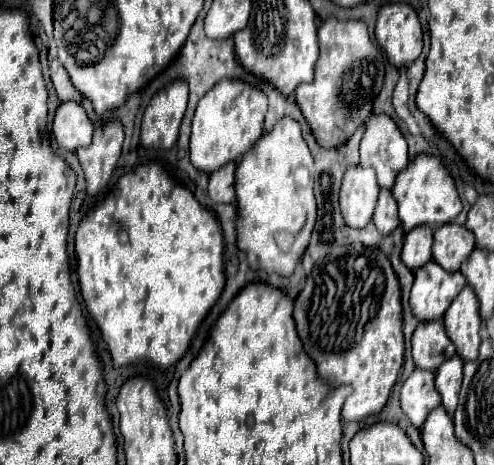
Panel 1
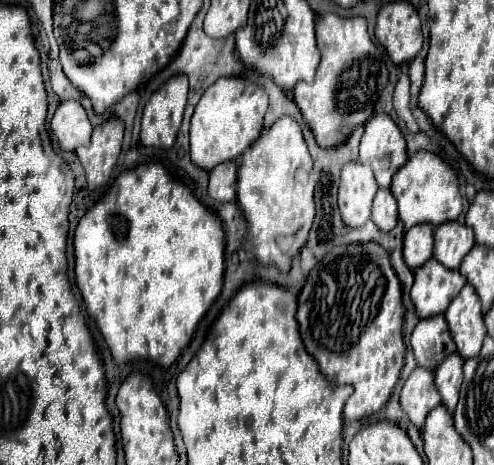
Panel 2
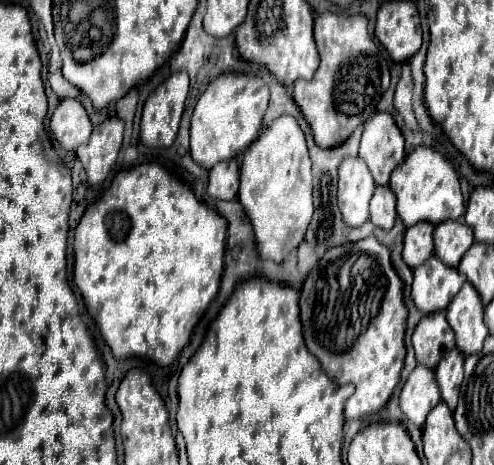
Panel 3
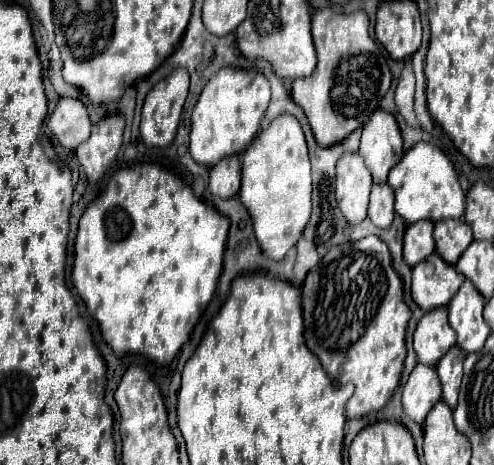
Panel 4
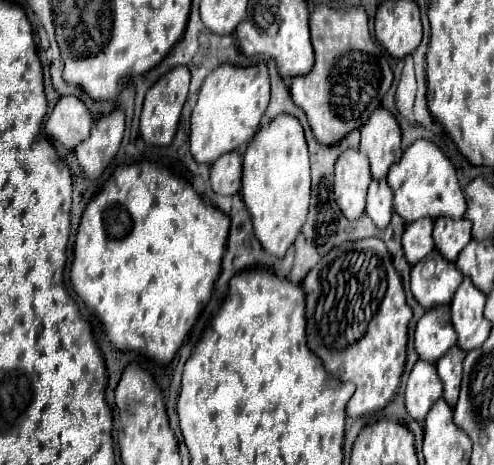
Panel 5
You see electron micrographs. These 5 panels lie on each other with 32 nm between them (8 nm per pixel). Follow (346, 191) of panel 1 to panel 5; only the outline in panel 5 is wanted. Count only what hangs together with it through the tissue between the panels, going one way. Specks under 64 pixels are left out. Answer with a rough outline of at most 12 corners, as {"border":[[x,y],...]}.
{"border":[[356,148],[336,160],[334,200],[348,220],[364,214],[368,158]]}

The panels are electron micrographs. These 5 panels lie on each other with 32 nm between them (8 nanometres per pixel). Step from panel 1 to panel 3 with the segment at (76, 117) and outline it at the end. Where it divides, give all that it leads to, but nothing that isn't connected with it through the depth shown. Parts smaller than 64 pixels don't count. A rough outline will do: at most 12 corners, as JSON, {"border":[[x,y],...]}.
{"border":[[64,98],[50,130],[64,150],[88,142],[92,122],[82,102]]}

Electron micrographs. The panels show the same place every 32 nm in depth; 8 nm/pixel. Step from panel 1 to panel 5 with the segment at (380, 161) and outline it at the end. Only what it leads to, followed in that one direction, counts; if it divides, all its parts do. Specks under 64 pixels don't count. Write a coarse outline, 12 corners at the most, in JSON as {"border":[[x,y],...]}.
{"border":[[384,108],[362,126],[360,150],[374,178],[402,156],[402,132]]}

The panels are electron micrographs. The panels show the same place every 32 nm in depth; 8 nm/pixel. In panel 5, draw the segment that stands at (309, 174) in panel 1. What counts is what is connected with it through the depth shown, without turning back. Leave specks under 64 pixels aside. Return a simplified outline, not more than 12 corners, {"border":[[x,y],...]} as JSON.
{"border":[[278,114],[242,154],[240,196],[282,258],[310,202],[298,118]]}

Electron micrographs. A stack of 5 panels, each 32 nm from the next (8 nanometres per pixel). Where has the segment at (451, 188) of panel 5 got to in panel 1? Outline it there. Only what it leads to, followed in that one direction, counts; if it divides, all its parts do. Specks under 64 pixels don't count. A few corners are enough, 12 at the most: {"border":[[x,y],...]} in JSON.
{"border":[[418,154],[392,194],[406,232],[454,222],[462,210],[452,172]]}

